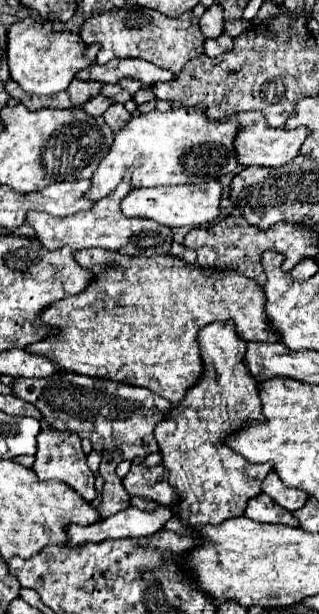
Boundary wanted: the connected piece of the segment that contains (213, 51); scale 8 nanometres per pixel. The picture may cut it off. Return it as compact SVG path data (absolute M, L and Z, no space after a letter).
M222 34L222 36L214 38L214 40L206 40L206 50L204 50L204 54L210 56L210 58L216 58L216 56L220 56L220 54L224 54L224 52L230 52L232 46L234 46L232 36Z

